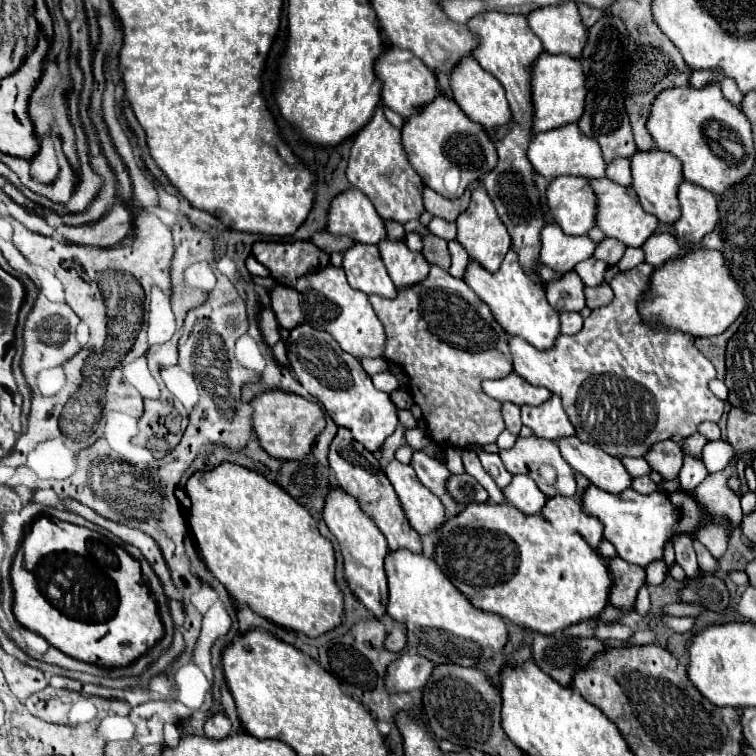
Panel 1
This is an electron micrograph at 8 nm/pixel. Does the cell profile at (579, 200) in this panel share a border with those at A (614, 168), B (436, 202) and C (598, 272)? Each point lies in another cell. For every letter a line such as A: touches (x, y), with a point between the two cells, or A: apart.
A: apart
B: apart
C: apart

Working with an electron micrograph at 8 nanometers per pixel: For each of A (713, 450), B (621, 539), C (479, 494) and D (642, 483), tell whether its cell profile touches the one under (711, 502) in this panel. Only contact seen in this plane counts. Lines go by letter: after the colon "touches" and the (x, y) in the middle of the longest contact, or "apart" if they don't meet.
A: touches (725, 467)
B: touches (710, 512)
C: apart
D: apart

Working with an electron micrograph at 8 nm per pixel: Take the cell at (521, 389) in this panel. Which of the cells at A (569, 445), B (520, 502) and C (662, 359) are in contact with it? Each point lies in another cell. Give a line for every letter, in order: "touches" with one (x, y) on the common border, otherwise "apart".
A: apart
B: apart
C: touches (532, 383)

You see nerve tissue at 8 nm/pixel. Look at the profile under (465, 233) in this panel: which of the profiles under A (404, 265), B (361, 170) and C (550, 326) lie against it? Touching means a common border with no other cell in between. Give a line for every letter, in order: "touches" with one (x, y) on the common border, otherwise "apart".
A: apart
B: apart
C: touches (487, 269)

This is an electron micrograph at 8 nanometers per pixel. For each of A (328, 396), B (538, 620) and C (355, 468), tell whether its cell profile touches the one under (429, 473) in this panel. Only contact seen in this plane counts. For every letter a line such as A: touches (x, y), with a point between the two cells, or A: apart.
A: apart
B: touches (458, 513)
C: apart

